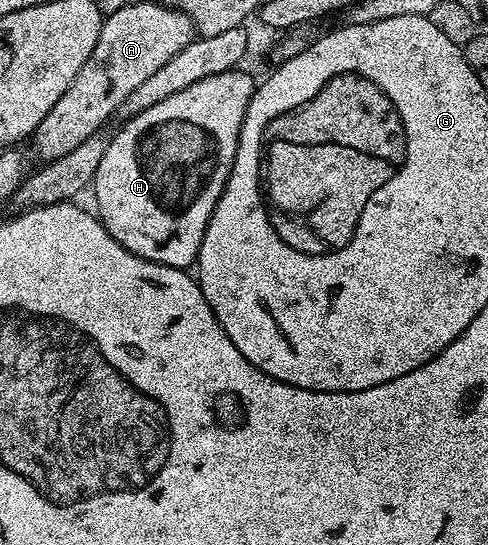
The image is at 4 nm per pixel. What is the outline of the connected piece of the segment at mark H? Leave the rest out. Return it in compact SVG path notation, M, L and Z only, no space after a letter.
M238 67L229 71L223 71L219 75L211 75L207 79L199 79L197 83L191 83L191 87L183 87L183 91L175 91L175 95L167 95L167 99L159 99L151 107L139 111L133 117L124 122L125 125L117 134L109 137L109 146L99 162L99 171L95 171L91 194L97 200L96 216L99 218L101 226L111 235L115 243L122 246L127 251L142 257L145 261L154 261L167 267L188 270L196 262L197 252L203 243L203 235L215 207L225 190L227 179L231 175L231 167L235 163L235 155L239 147L239 135L241 134L241 124L245 118L245 112L249 106L249 100L253 98L255 80L249 73L244 73L244 68Z

